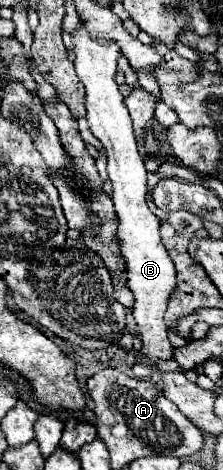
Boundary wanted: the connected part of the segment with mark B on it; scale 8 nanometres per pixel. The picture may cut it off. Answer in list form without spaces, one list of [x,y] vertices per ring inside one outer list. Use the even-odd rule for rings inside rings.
[[[80,22],[72,32],[74,42],[74,64],[80,82],[86,88],[86,120],[90,124],[92,134],[104,144],[108,150],[108,176],[114,184],[112,200],[114,210],[118,214],[118,230],[116,238],[120,242],[120,252],[128,266],[128,288],[134,292],[134,320],[142,334],[142,354],[150,364],[158,358],[172,358],[174,346],[168,340],[168,328],[164,324],[164,314],[170,298],[176,290],[176,270],[174,264],[160,240],[160,220],[146,204],[146,166],[144,158],[138,152],[138,144],[132,132],[132,120],[128,116],[128,108],[124,106],[124,96],[118,90],[116,82],[116,64],[120,58],[120,46],[110,42],[92,40],[86,24]]]

